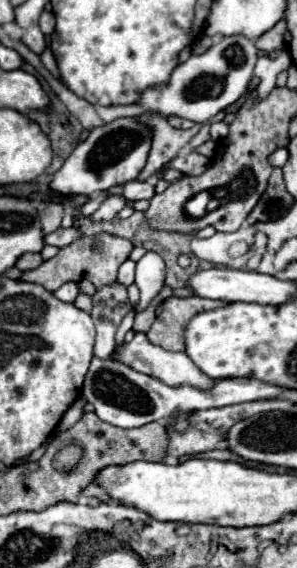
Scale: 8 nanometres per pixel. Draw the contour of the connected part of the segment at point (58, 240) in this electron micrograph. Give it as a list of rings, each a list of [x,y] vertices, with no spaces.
[[[59,227],[59,231],[53,231],[51,235],[47,235],[45,237],[45,245],[53,245],[53,247],[59,247],[59,249],[63,249],[63,247],[67,247],[71,241],[75,241],[79,237],[79,231],[77,229],[61,229]]]

